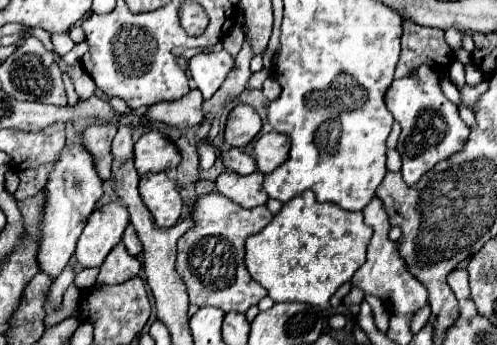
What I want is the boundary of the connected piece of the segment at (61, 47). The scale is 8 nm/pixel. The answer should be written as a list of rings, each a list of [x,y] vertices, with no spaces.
[[[57,33],[57,35],[51,35],[53,37],[53,45],[55,45],[55,51],[59,53],[59,55],[65,55],[65,53],[69,53],[71,49],[73,49],[73,41],[71,41],[71,37],[69,37],[69,33]]]

